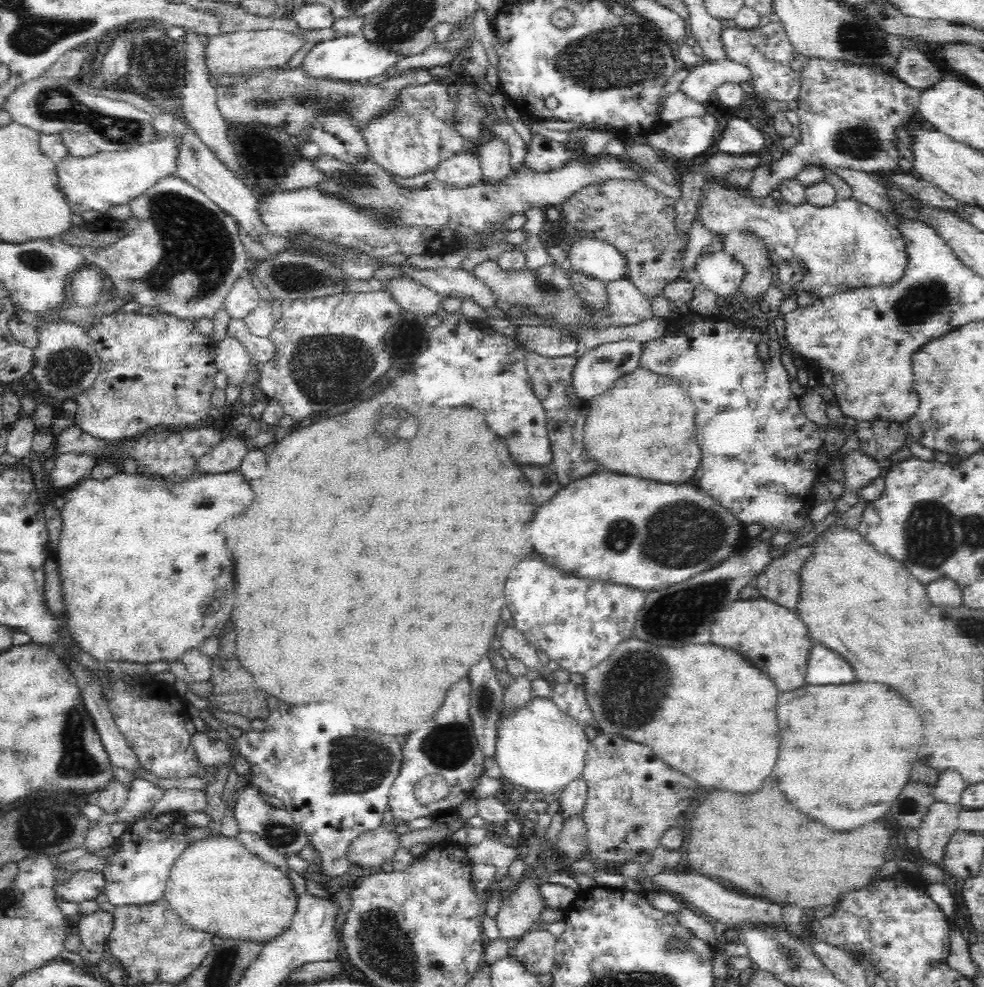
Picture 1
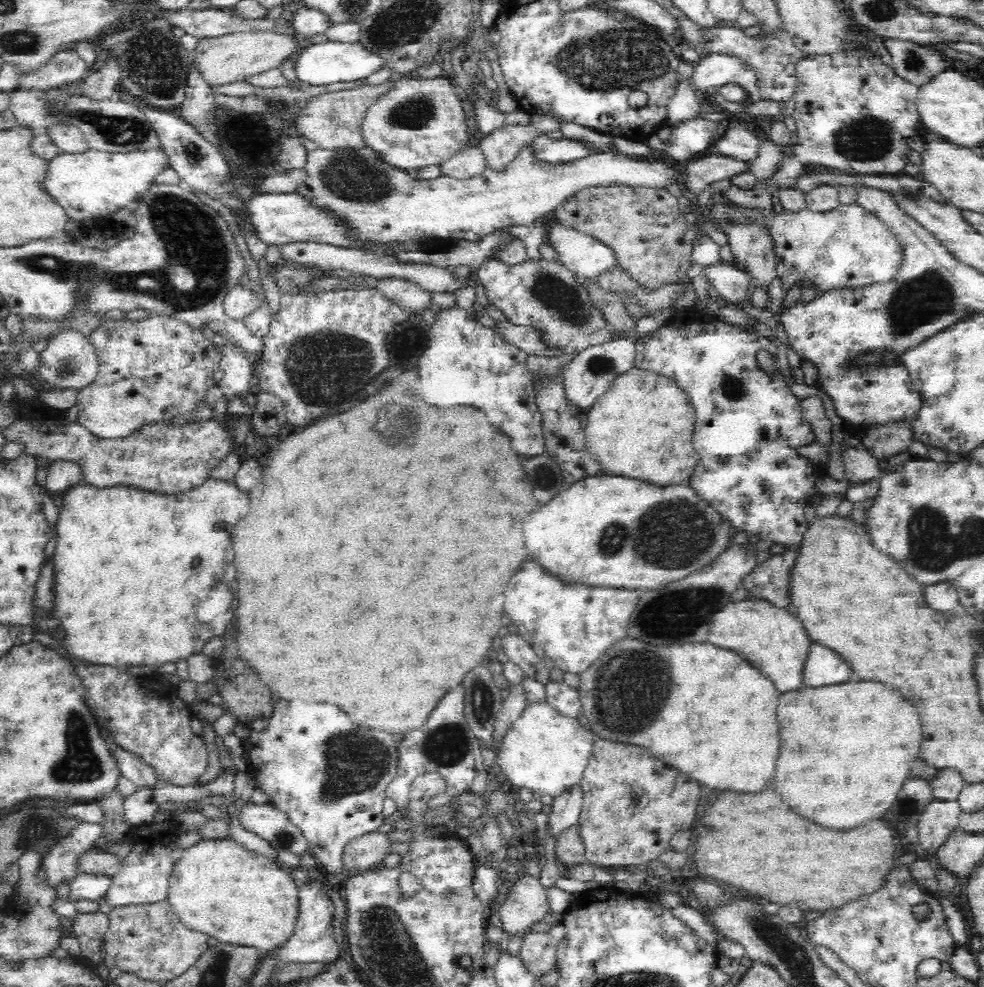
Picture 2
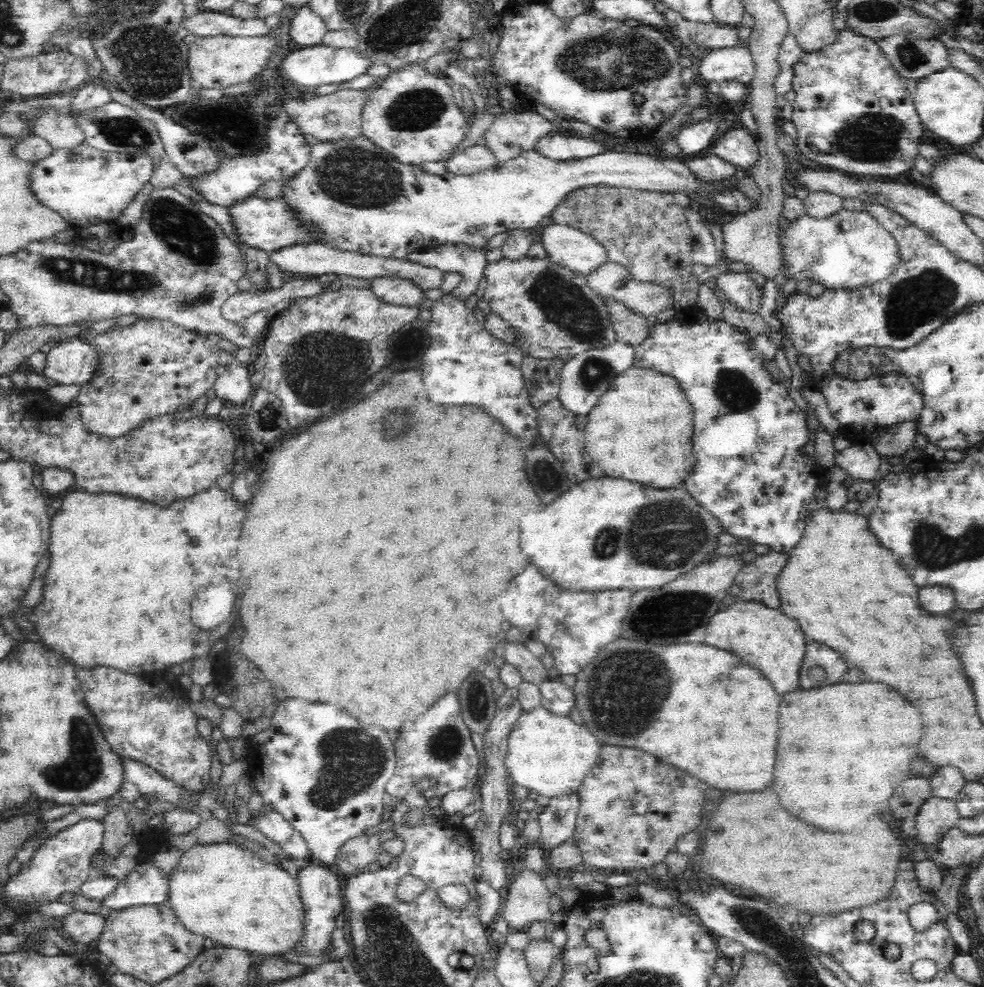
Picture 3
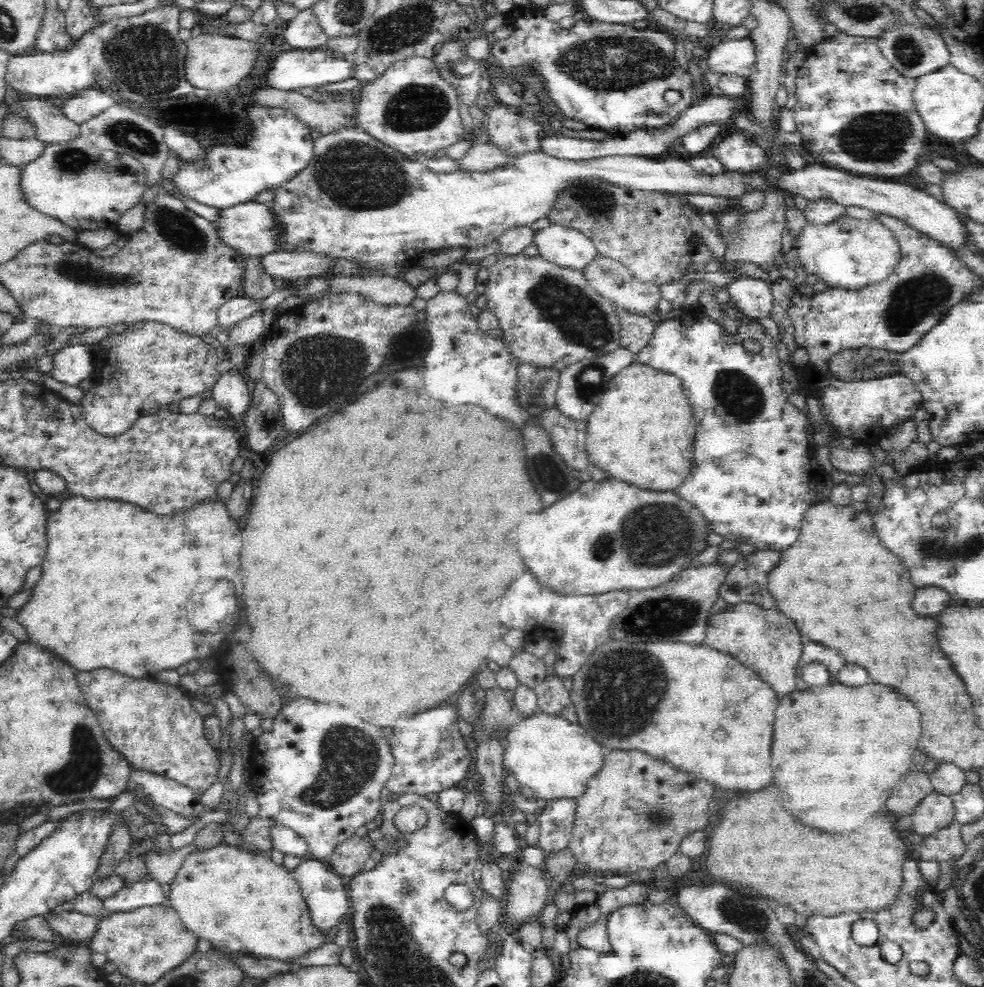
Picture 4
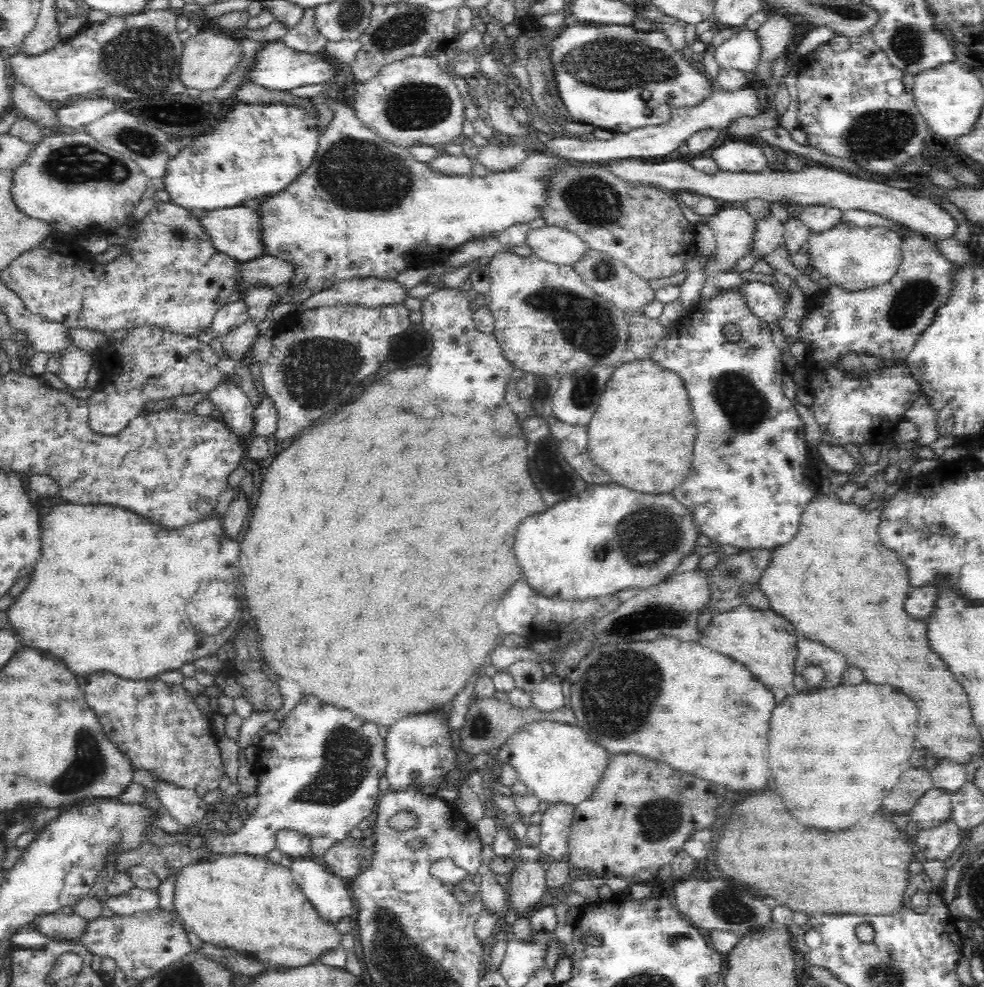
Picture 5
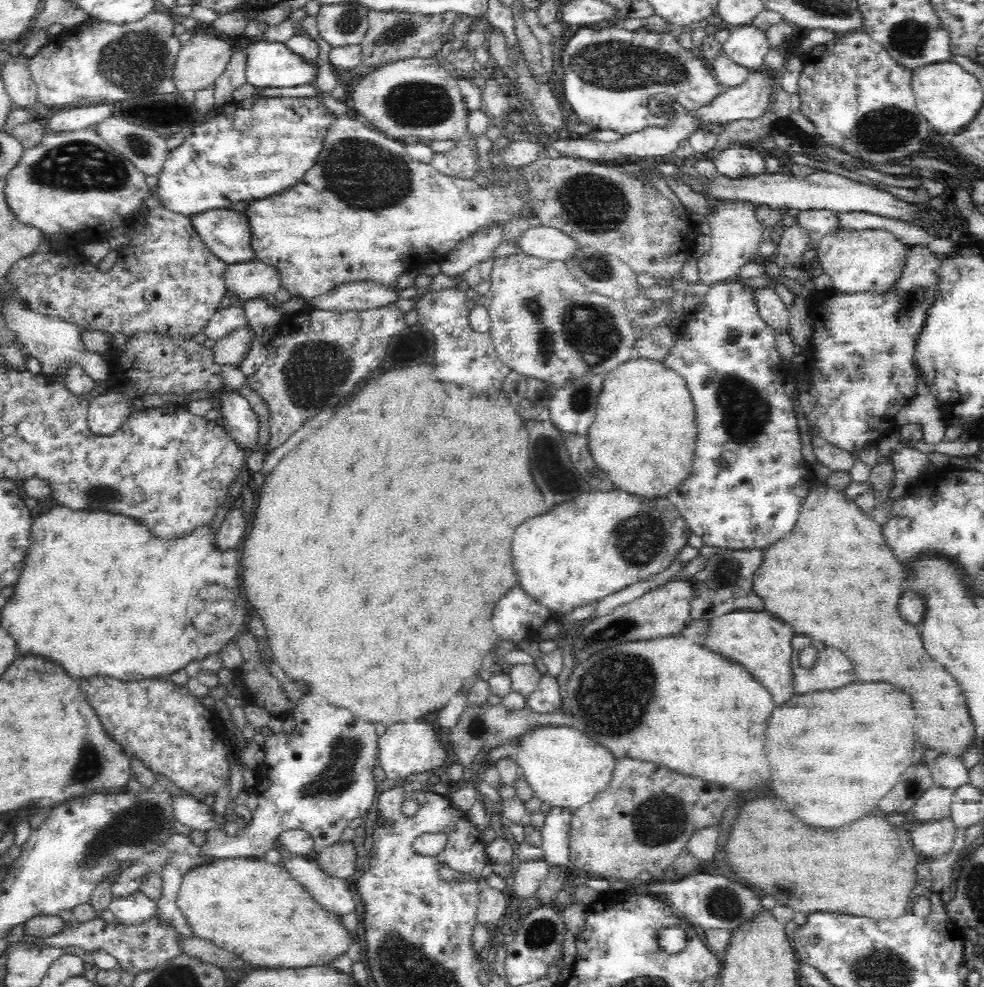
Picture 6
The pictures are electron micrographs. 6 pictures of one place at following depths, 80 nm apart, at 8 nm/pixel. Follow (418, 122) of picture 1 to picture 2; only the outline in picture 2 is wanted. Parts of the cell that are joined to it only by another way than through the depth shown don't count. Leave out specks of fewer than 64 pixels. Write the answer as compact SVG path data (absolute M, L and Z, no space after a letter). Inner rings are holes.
M412 74L390 90L386 96L377 98L367 109L361 124L361 133L367 147L377 154L377 157L388 166L401 172L416 172L426 166L439 166L458 154L467 145L469 134L464 123L462 98L453 80L446 75L432 81L414 79Z

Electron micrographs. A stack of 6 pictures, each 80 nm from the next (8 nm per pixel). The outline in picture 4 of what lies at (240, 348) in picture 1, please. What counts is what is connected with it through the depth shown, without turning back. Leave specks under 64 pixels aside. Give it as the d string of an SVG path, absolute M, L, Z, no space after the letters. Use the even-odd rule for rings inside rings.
M232 369L230 372L221 374L217 378L217 381L214 383L212 395L218 405L218 408L223 408L227 412L230 412L230 416L232 416L232 418L229 420L229 422L242 422L242 420L244 421L244 414L246 414L246 410L252 401L251 385L242 371Z

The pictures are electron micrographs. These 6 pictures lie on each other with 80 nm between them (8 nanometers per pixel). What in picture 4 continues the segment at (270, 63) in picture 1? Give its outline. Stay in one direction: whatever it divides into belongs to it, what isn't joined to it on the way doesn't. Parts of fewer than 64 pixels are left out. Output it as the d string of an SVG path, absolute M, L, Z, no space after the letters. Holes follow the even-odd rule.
M200 34L186 41L185 74L192 86L205 88L209 92L226 92L240 84L248 75L260 56L260 46L255 41L222 35Z

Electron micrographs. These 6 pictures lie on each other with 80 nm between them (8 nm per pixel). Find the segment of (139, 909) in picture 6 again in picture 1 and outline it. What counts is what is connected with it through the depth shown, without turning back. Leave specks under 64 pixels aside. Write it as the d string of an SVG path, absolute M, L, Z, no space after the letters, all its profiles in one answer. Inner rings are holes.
M178 811L166 812L156 818L144 818L138 822L130 822L119 836L117 841L110 846L110 853L105 856L105 865L101 870L104 876L104 894L114 906L139 905L154 902L165 896L168 873L176 858L188 846L188 816Z

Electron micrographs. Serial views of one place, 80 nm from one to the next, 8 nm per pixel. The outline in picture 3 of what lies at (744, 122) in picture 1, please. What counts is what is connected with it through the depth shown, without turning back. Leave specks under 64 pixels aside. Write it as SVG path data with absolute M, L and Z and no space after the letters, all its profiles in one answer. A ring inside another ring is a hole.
M728 124L727 131L713 146L713 153L746 173L759 157L757 139L741 125Z

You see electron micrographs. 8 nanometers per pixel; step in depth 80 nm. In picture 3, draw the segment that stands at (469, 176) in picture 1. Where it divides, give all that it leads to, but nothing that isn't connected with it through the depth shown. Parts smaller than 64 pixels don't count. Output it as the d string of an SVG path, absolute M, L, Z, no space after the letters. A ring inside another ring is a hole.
M472 145L456 151L447 161L446 170L458 176L470 175L492 168L498 162L484 145Z

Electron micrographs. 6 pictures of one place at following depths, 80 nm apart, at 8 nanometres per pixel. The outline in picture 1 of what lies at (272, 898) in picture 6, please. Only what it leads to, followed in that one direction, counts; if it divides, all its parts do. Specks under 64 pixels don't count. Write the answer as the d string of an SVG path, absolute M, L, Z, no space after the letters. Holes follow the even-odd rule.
M210 834L208 837L197 840L193 842L193 844L188 845L180 853L180 856L176 858L168 873L164 897L168 902L170 902L171 907L176 911L176 913L180 915L180 918L184 920L184 923L196 930L203 930L223 939L258 939L266 944L269 940L272 940L275 936L278 936L288 928L297 907L297 898L295 895L296 894L294 893L293 886L288 876L286 873L280 871L276 865L273 863L266 863L264 859L248 851L248 849L244 847L244 844L240 843L236 837L226 837L222 834Z

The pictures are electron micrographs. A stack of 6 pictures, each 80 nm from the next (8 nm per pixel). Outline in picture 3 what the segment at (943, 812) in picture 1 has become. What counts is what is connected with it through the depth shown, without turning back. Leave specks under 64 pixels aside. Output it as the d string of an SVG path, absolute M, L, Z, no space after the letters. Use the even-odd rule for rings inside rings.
M932 795L915 817L917 836L924 846L934 846L951 828L957 827L961 815L953 799L946 800Z

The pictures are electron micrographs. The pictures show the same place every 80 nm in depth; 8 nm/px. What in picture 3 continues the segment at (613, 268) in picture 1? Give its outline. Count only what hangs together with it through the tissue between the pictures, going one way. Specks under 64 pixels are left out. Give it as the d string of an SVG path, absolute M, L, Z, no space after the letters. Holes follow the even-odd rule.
M550 223L540 230L547 258L587 278L609 262L608 251L589 234L573 226Z

